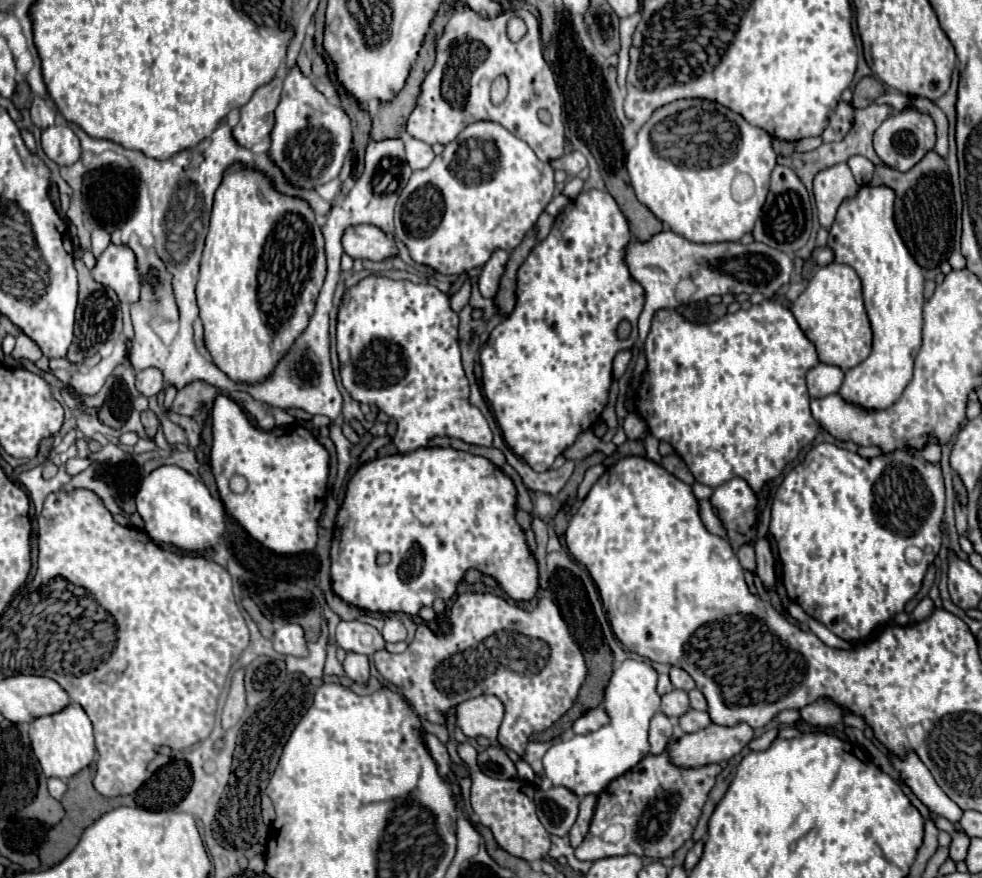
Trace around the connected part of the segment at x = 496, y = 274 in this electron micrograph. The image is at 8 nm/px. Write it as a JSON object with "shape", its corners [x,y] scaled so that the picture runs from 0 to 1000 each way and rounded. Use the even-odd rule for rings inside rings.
{"shape":[[[503,285],[499,296],[491,303],[489,317],[487,317],[487,328],[491,333],[493,339],[501,339],[507,330],[507,319],[513,310],[513,301],[517,296],[517,287],[515,285]]]}

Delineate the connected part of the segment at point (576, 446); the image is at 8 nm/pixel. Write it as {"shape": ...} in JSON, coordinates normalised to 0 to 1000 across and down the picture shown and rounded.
{"shape":[[[601,490],[601,492],[595,492],[593,497],[589,497],[589,501],[574,515],[574,519],[580,524],[595,524],[603,515],[611,513],[611,506],[613,506],[613,501]]]}

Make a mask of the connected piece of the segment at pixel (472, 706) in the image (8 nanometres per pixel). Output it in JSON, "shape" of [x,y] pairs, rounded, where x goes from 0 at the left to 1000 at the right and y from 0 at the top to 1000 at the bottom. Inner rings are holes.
{"shape":[[[491,790],[487,795],[479,795],[464,804],[466,827],[477,841],[495,838],[497,843],[505,843],[507,829],[513,815],[513,804],[505,793]]]}

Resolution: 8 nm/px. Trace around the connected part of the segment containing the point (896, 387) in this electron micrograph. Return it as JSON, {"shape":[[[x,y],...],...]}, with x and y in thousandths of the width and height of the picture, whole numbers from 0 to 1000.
{"shape":[[[878,212],[868,228],[862,228],[853,237],[843,280],[849,285],[851,298],[868,303],[876,314],[882,355],[890,378],[886,405],[862,424],[853,451],[884,469],[906,465],[927,435],[931,408],[939,390],[941,349],[939,308],[919,278],[910,255],[910,219],[902,212]]]}

